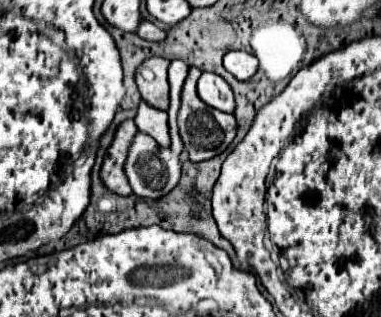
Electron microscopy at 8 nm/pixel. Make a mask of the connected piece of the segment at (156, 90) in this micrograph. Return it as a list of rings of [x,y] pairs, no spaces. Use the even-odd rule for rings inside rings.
[[[149,57],[137,67],[135,83],[139,87],[141,97],[155,109],[167,111],[169,107],[169,83],[167,83],[167,67],[169,61],[165,57]]]

